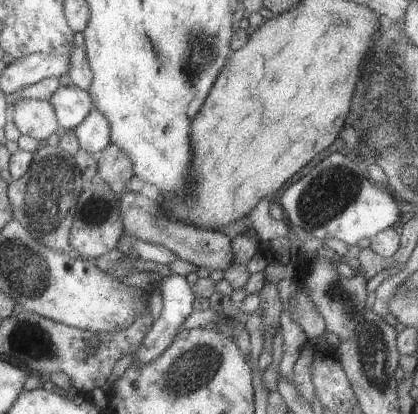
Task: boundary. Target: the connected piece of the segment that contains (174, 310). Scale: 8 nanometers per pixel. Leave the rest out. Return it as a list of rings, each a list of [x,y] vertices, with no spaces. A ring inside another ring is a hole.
[[[172,272],[162,280],[160,286],[163,310],[148,329],[140,350],[134,354],[132,364],[156,360],[173,343],[175,336],[184,328],[187,318],[194,312],[195,298],[185,276]]]

